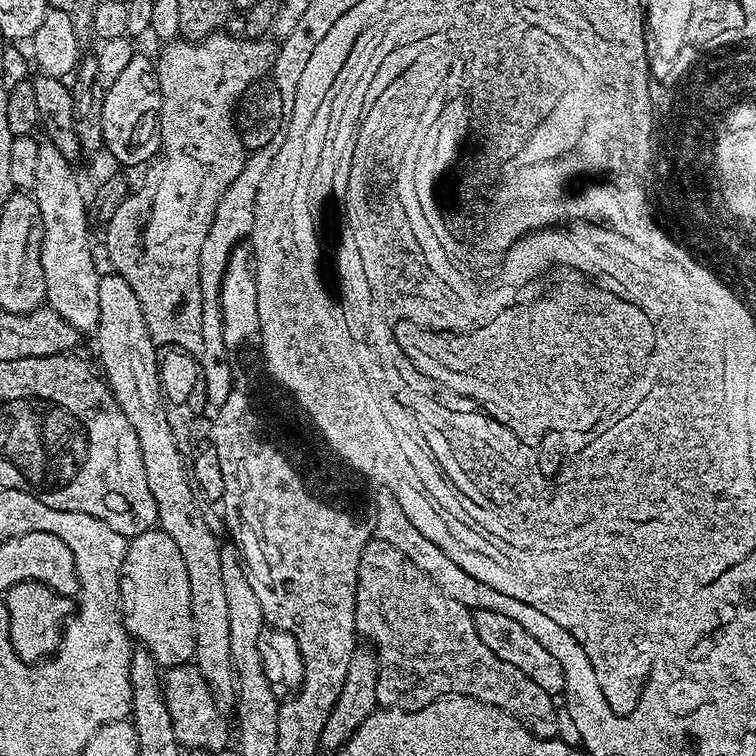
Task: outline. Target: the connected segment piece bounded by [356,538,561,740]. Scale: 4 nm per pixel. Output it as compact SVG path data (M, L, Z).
M372 538L362 550L362 558L358 562L358 570L356 571L356 631L363 639L365 636L366 639L376 643L374 645L378 665L376 702L381 709L417 712L446 696L473 696L490 706L498 706L502 711L509 712L511 716L522 721L539 739L551 740L559 733L556 731L560 728L561 713L558 711L558 704L554 697L546 690L542 690L542 686L530 682L530 678L526 678L526 674L522 674L522 670L518 670L518 666L510 666L510 662L502 662L502 658L498 658L498 654L490 654L490 650L486 650L486 645L482 643L482 638L478 638L478 630L474 630L470 609L462 606L462 602L454 602L454 598L442 594L442 590L434 587L430 578L426 578L426 574L422 574L422 570L418 570L418 566L414 566L414 562L410 562L410 558L406 558L406 554L394 550L394 546L390 546L390 542L382 542Z

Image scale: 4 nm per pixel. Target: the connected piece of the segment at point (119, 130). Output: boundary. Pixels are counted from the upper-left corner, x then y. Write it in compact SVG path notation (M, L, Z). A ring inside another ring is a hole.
M133 54L112 85L103 93L102 138L104 148L120 164L144 164L159 153L160 137L160 84L156 80L156 69L151 59Z

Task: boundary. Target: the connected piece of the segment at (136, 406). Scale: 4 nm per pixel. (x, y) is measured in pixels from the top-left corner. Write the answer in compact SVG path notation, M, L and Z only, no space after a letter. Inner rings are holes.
M104 274L98 282L98 297L99 315L94 337L100 351L100 364L104 367L102 376L118 406L122 406L122 414L130 418L134 434L138 434L142 466L146 466L146 482L150 482L150 494L154 494L154 503L158 506L159 531L170 534L186 565L186 578L190 578L190 618L194 626L196 669L202 678L206 678L216 705L228 714L236 702L236 675L230 658L230 613L222 587L222 544L216 541L219 540L217 533L210 530L208 516L200 509L201 501L190 475L189 461L174 442L160 389L158 348L146 330L146 318L142 318L138 296L130 290L126 278Z

